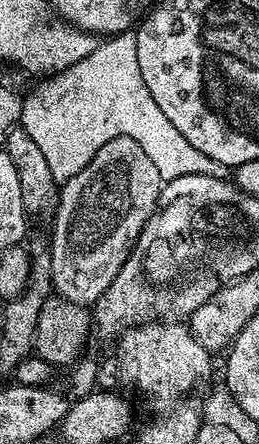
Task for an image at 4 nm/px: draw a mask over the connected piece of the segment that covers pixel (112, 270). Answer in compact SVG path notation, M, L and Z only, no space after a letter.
M131 138L108 140L92 156L92 160L76 176L65 182L60 190L60 201L54 210L50 230L50 284L53 293L77 306L93 307L100 295L106 293L116 272L130 254L130 248L138 240L138 233L158 209L158 197L163 188L160 172L144 153L144 148Z

